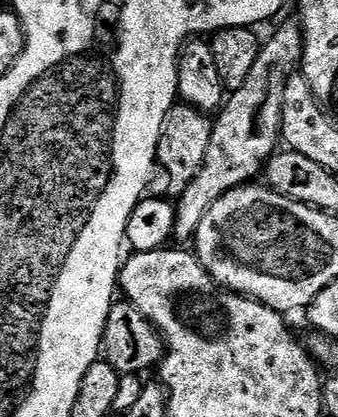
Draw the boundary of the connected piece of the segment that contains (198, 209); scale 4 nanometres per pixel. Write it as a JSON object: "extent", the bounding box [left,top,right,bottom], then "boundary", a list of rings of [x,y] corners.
{"extent":[174,22,303,245],"boundary":[[[298,22],[283,23],[260,46],[257,61],[245,77],[241,89],[226,96],[221,110],[214,116],[209,137],[209,150],[205,153],[205,165],[201,173],[189,181],[189,185],[178,196],[175,208],[174,238],[187,245],[194,240],[197,225],[205,218],[205,213],[225,193],[234,187],[250,184],[255,174],[272,155],[276,154],[281,143],[281,101],[285,85],[291,82],[292,75],[300,70],[303,62],[303,29]]]}

